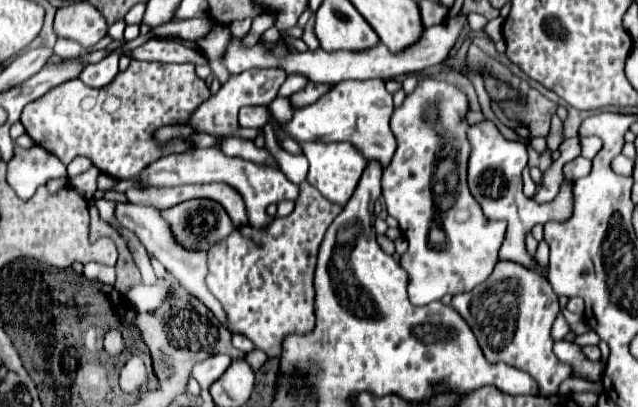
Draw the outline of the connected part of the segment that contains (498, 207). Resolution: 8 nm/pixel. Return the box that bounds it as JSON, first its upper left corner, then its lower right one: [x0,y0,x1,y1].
[468,121,570,275]

